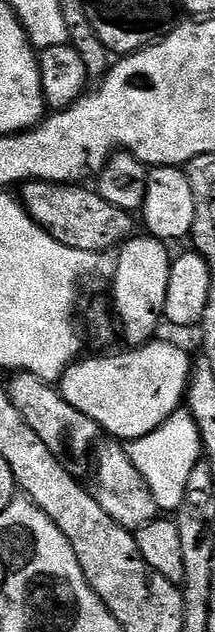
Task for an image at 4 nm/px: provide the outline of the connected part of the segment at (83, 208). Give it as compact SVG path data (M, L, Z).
M25 182L21 186L21 201L29 217L65 248L90 254L114 251L136 233L131 219L134 217L126 210L113 208L109 200L101 200L98 189L87 188L69 182Z

